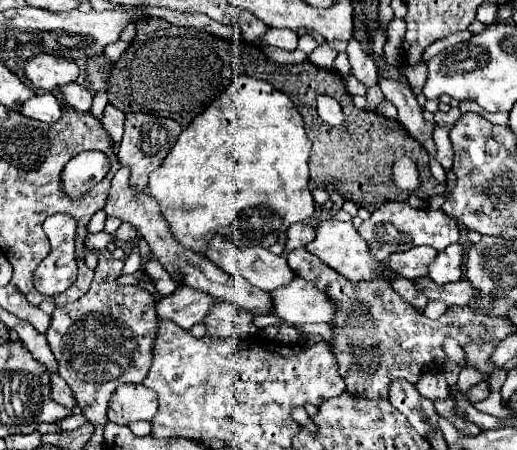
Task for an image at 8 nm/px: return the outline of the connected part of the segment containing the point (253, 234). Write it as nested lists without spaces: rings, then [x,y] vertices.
[[[238,76],[238,78],[234,78],[234,82],[228,86],[228,90],[224,90],[220,96],[228,96],[228,98],[216,98],[198,118],[194,118],[194,122],[180,134],[176,146],[164,158],[162,166],[150,174],[150,182],[148,182],[148,192],[160,204],[162,218],[170,226],[172,236],[184,248],[190,248],[192,252],[196,252],[202,258],[208,258],[208,254],[206,254],[208,252],[208,242],[214,236],[224,236],[224,238],[236,242],[238,246],[262,246],[262,248],[270,248],[272,244],[278,242],[280,234],[284,234],[292,222],[300,222],[300,220],[312,218],[314,208],[316,208],[312,192],[308,188],[308,156],[310,156],[310,146],[312,144],[310,144],[310,140],[308,140],[306,132],[304,132],[304,120],[302,120],[300,112],[296,110],[294,102],[284,92],[276,90],[274,86],[270,86],[268,82],[262,82],[262,80],[256,80],[256,78],[250,78],[250,76]]]

